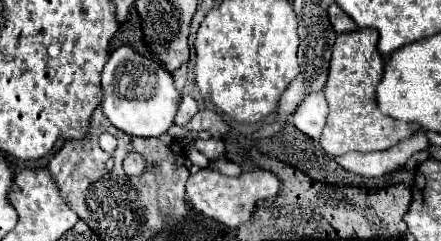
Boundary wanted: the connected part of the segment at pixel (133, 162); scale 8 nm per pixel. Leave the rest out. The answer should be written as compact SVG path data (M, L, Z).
M132 152L125 157L123 167L128 175L139 176L146 169L146 161L138 153Z

